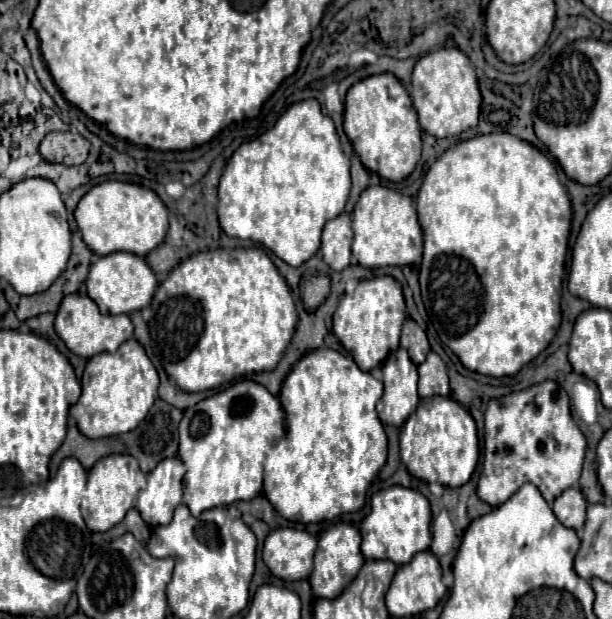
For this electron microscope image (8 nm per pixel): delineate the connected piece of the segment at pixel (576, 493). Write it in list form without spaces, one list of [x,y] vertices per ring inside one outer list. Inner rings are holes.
[[[578,488],[564,490],[552,504],[556,518],[566,528],[576,530],[578,534],[582,534],[582,526],[584,526],[584,520],[586,520],[586,508],[588,508],[588,502],[584,500],[584,496]]]

